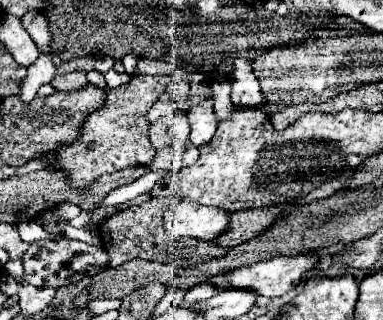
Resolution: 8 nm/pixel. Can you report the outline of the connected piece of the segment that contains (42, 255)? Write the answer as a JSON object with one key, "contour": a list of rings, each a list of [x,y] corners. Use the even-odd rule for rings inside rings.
{"contour":[[[62,238],[58,242],[38,240],[32,242],[32,246],[24,252],[24,278],[32,286],[68,286],[74,282],[80,282],[84,276],[94,276],[108,268],[108,254],[102,250],[102,246],[90,246],[80,240],[68,240]]]}

